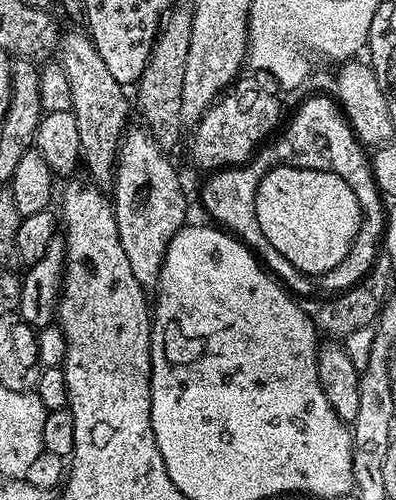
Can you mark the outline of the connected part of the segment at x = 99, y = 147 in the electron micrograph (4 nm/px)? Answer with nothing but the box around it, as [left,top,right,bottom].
[57,28,133,190]

